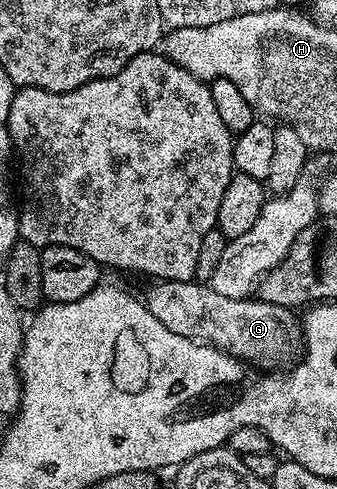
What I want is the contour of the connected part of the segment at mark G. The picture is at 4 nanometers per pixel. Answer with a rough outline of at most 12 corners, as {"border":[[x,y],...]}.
{"border":[[156,280],[170,332],[268,372],[302,326],[287,306]]}

